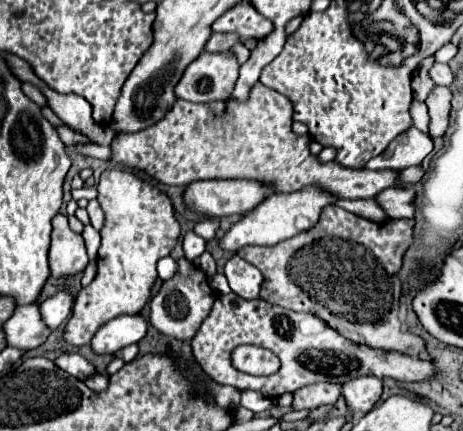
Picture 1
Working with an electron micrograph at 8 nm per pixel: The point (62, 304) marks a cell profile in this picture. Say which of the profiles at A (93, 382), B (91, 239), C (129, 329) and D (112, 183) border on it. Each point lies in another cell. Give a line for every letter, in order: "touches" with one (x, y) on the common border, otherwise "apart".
A: apart
B: apart
C: apart
D: touches (70, 310)

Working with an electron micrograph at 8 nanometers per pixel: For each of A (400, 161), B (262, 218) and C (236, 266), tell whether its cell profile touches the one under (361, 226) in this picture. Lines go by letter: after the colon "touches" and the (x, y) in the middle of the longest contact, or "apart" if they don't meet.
A: apart
B: touches (290, 237)
C: touches (255, 267)

